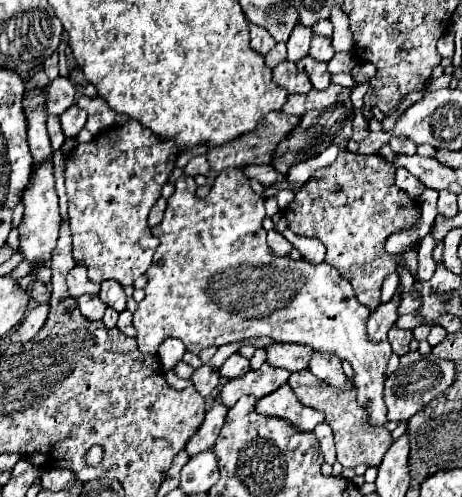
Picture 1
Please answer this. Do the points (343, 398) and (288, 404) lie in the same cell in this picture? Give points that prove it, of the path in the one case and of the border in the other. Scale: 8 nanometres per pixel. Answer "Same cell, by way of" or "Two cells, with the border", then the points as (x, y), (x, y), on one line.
Two cells, with the border (287, 384), (290, 385), (300, 403), (324, 413), (325, 422)

